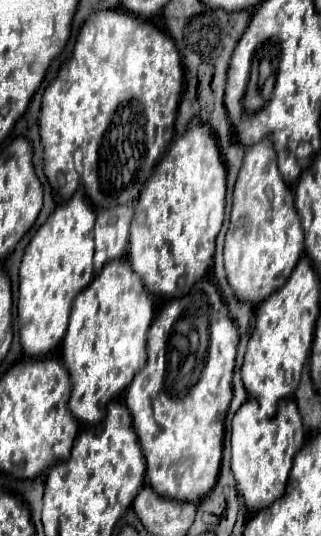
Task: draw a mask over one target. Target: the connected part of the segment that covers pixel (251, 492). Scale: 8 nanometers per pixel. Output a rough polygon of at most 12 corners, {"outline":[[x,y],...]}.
{"outline":[[294,400],[232,420],[232,472],[256,512],[284,494],[304,426]]}

